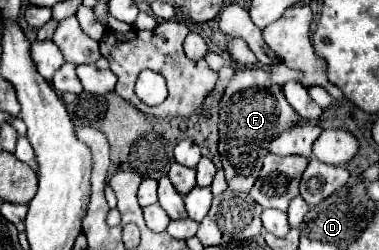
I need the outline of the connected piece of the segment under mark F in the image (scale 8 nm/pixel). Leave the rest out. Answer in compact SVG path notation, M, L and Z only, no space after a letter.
M253 67L253 69L245 69L241 73L235 73L225 89L225 93L221 95L219 101L219 153L221 153L221 161L223 161L223 171L225 171L225 179L231 191L241 191L241 193L249 193L259 171L261 171L261 161L265 157L265 153L269 153L267 145L269 141L281 133L281 129L285 129L285 125L293 125L293 121L297 121L297 113L293 113L293 109L289 109L289 103L285 101L281 87L273 85L269 81L269 73L261 67Z

